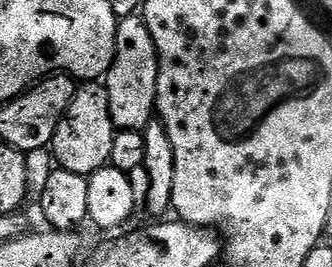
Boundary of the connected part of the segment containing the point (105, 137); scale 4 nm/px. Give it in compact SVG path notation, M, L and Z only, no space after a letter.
M83 82L76 87L73 98L57 126L49 152L55 155L54 163L58 167L89 177L99 168L110 165L116 131L113 118L109 114L109 94L106 87L99 82Z

